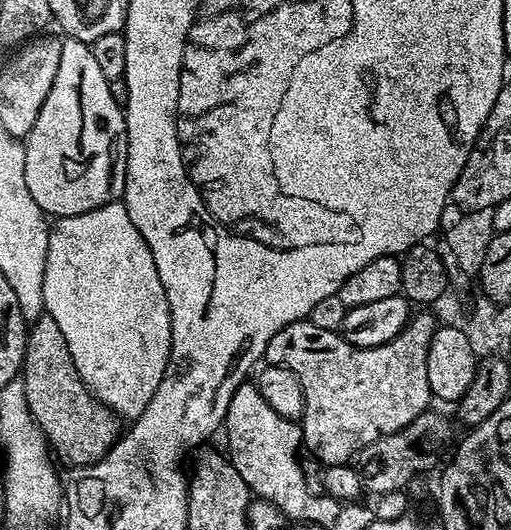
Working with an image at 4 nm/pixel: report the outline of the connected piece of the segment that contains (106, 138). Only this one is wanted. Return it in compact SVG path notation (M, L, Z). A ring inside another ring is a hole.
M63 39L61 65L57 69L57 77L53 77L49 97L45 97L45 105L41 105L41 113L37 113L37 121L33 121L33 129L25 137L25 185L29 189L29 197L33 197L33 201L37 201L37 205L48 217L64 219L65 217L73 217L77 213L89 213L101 205L114 203L123 198L123 190L127 184L127 120L124 108L119 107L117 101L113 101L107 81L88 44L76 39Z

